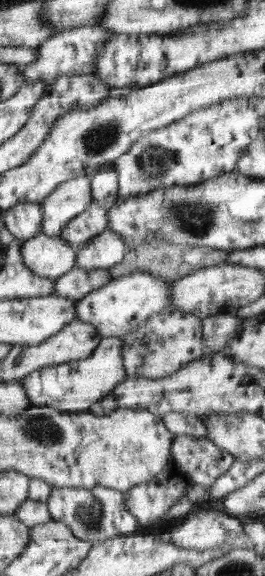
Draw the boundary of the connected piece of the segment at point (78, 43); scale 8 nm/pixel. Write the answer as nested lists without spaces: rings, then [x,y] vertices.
[[[97,24],[68,29],[63,33],[55,34],[52,39],[45,40],[42,45],[38,46],[39,58],[27,65],[21,65],[21,72],[24,73],[25,81],[35,82],[35,80],[39,80],[39,82],[52,83],[55,81],[55,77],[59,75],[96,73],[95,57],[112,34],[106,29],[101,29]]]

